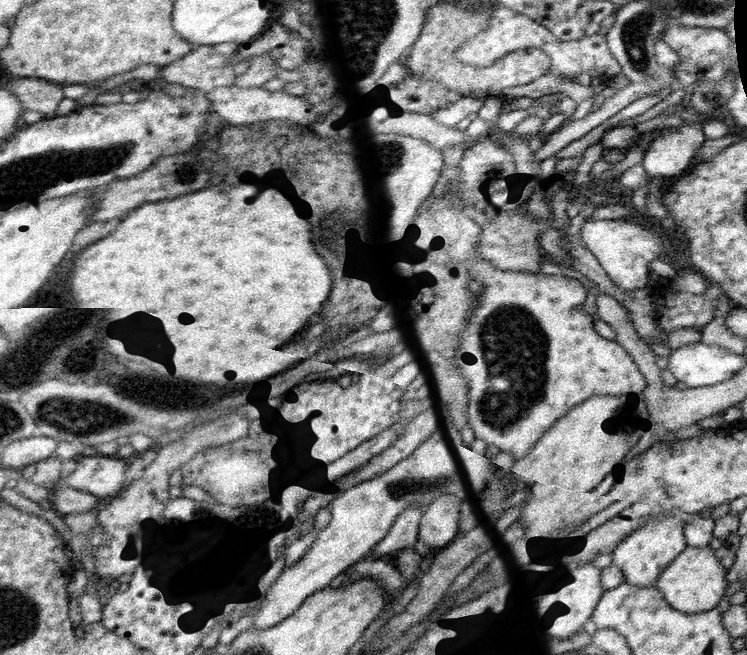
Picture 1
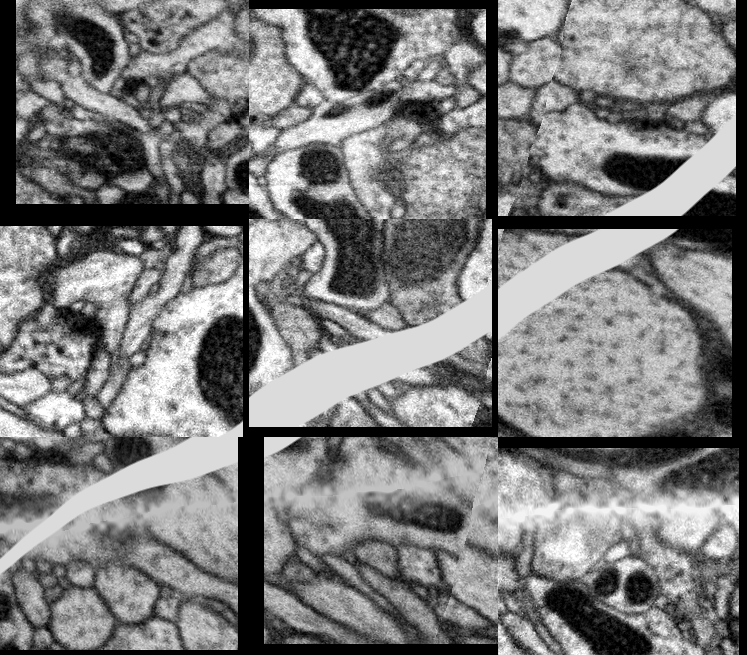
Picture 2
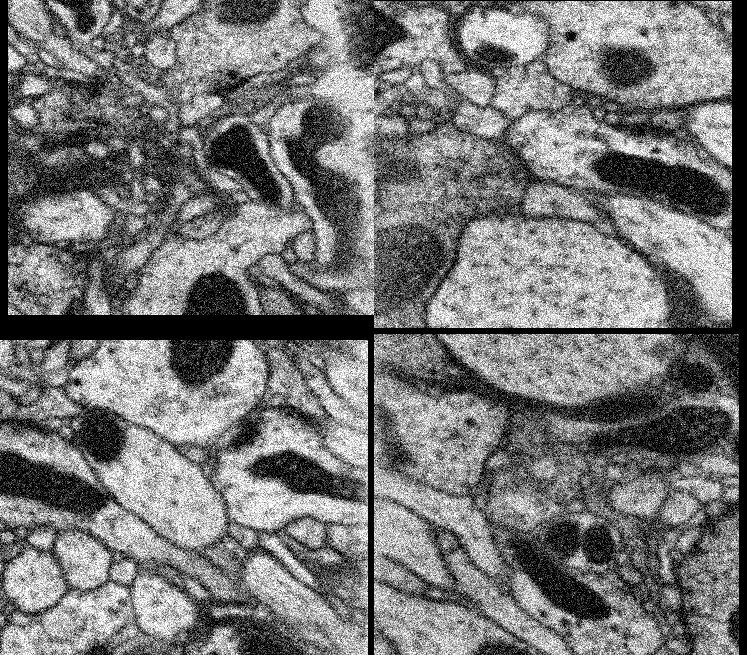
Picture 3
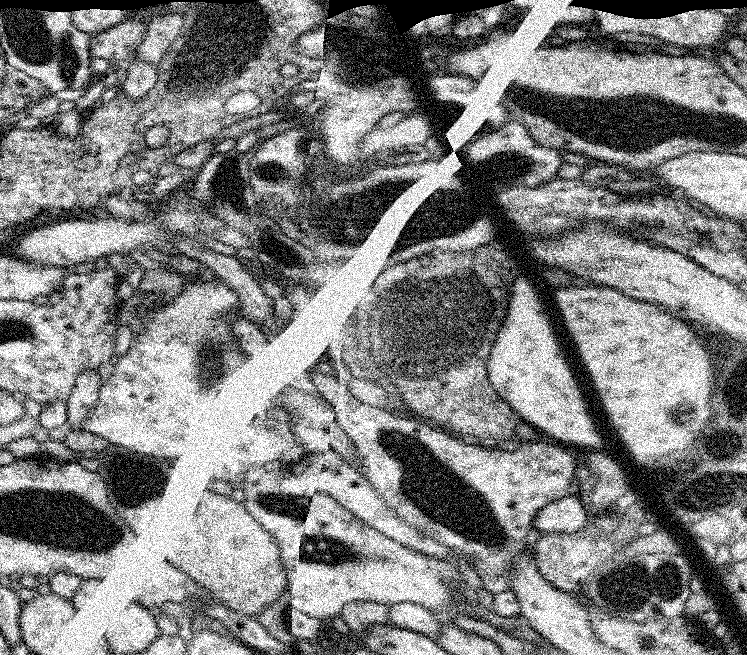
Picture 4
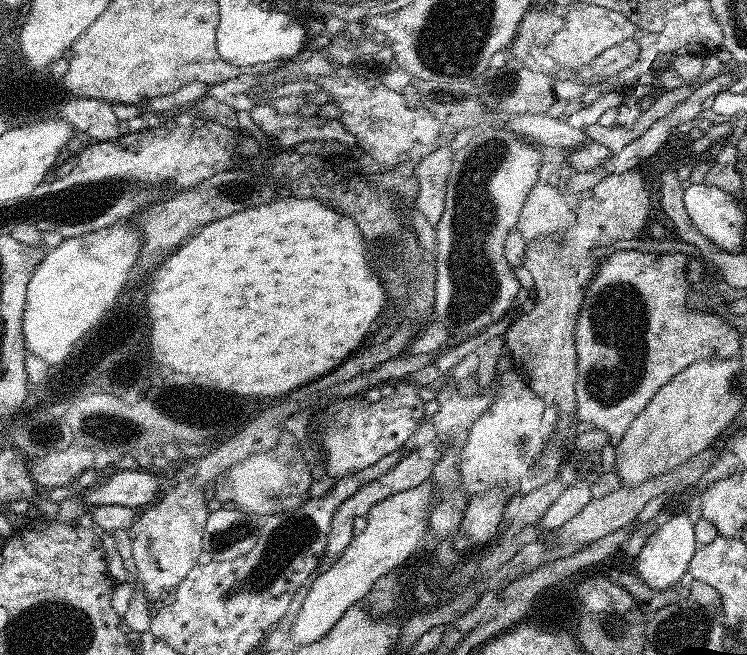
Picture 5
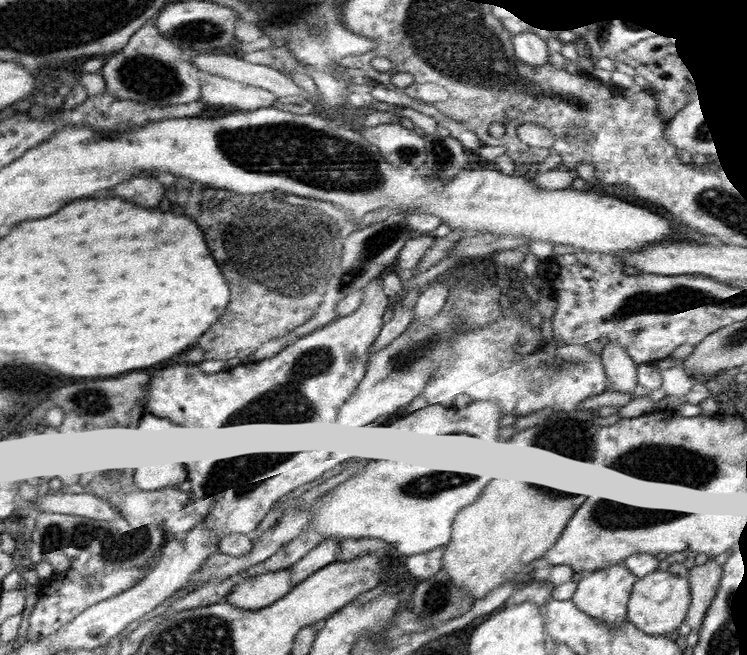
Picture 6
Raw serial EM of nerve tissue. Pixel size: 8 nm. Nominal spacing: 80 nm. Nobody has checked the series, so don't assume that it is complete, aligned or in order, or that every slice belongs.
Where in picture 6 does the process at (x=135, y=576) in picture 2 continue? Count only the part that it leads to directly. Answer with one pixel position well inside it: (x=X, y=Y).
(x=604, y=594)

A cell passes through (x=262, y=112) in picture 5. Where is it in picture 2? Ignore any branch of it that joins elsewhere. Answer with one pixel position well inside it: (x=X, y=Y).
(x=509, y=101)

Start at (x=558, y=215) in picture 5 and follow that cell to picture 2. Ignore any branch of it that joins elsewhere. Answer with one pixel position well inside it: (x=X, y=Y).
(x=212, y=374)

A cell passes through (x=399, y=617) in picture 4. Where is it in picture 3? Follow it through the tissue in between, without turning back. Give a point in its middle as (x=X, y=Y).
(x=356, y=543)

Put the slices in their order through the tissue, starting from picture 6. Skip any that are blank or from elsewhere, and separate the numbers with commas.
6, 4, 3, 2, 1, 5

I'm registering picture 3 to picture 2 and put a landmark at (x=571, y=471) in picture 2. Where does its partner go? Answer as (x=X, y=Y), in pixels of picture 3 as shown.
(x=523, y=419)

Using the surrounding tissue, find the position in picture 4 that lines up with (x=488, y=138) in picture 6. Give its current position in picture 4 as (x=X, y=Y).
(x=178, y=158)

